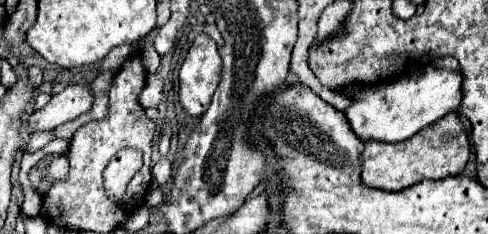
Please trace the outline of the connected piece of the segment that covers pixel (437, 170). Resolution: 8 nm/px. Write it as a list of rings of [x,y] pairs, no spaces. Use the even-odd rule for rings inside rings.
[[[448,113],[434,125],[422,129],[418,135],[402,141],[402,143],[380,143],[368,141],[362,155],[362,181],[368,187],[384,189],[384,191],[400,191],[412,187],[424,179],[446,179],[452,175],[460,175],[466,167],[470,155],[468,133],[456,113]]]

